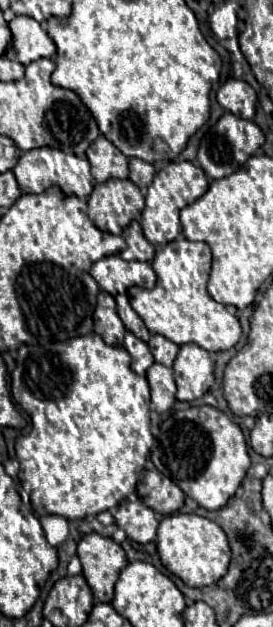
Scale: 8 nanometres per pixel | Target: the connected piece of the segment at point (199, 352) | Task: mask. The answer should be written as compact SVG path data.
M194 343L182 345L174 361L174 379L178 385L176 399L200 399L214 385L214 361L210 353Z

